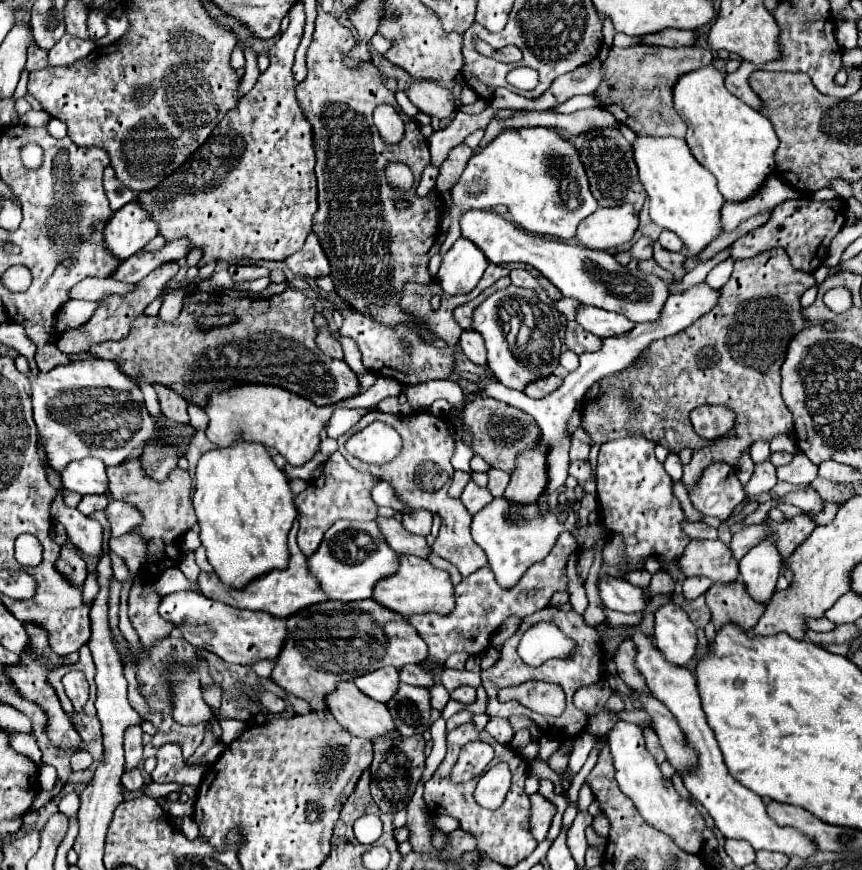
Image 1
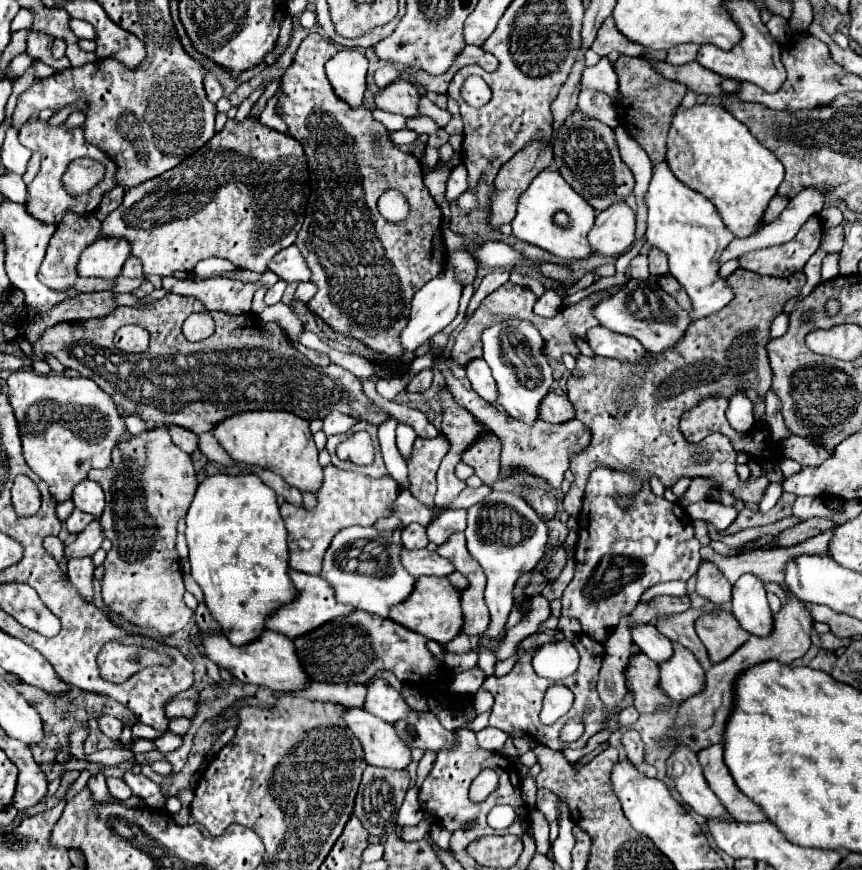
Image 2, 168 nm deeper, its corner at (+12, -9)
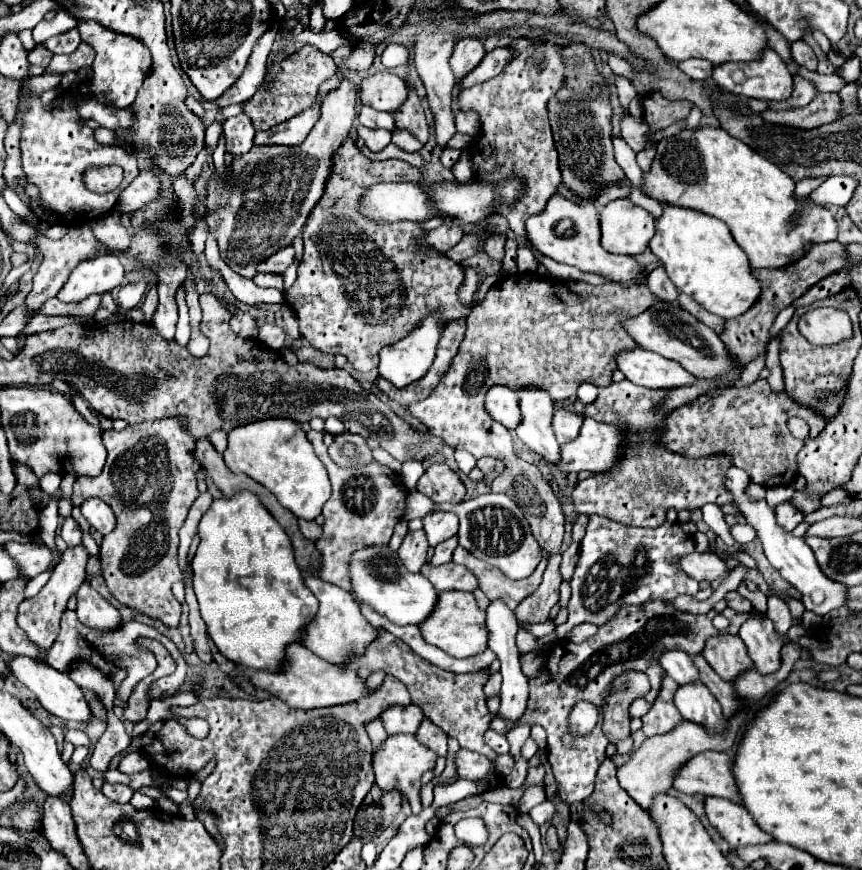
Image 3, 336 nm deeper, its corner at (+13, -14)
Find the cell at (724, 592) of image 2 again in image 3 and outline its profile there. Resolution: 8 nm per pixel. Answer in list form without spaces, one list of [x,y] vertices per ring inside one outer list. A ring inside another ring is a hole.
[[[729,591],[727,595],[725,595],[725,601],[727,601],[727,605],[733,609],[733,611],[737,611],[737,613],[749,613],[751,611],[751,601],[747,601],[745,597],[741,597],[737,591]]]

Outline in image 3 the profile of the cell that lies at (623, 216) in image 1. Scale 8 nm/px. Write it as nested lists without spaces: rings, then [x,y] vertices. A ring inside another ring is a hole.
[[[615,199],[601,211],[601,247],[609,253],[643,253],[655,231],[655,217],[629,199]]]

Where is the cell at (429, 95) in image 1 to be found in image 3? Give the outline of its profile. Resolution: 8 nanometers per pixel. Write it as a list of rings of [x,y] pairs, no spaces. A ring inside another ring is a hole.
[[[383,71],[361,81],[361,101],[377,111],[395,113],[409,97],[409,87],[397,75]]]

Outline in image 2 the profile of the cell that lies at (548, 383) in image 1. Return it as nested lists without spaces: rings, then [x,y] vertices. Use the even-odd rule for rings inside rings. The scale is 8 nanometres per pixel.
[[[550,392],[540,404],[540,418],[550,424],[562,424],[574,418],[574,406],[566,396]]]

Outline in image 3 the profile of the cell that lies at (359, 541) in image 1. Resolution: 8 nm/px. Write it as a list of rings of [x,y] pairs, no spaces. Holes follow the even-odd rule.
[[[369,545],[357,549],[349,561],[349,579],[351,595],[357,603],[373,607],[379,615],[387,617],[395,625],[417,625],[429,611],[433,611],[437,601],[437,591],[433,585],[419,573],[409,573],[401,563],[397,551],[389,545]]]

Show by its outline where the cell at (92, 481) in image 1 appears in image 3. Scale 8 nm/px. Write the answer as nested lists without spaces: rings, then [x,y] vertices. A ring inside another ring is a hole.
[[[89,497],[81,503],[81,513],[89,521],[89,525],[99,531],[101,535],[107,535],[115,527],[115,515],[107,507],[107,503],[99,497]]]

